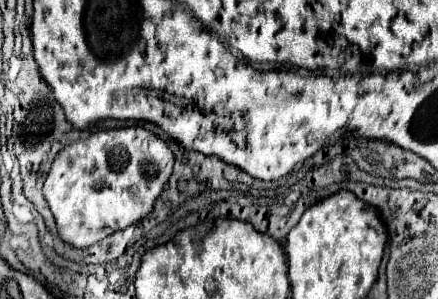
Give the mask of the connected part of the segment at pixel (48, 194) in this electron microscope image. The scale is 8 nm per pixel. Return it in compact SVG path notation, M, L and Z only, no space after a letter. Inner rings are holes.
M122 127L122 129L96 131L86 141L66 145L56 155L46 175L46 183L42 191L56 219L60 239L76 249L86 249L102 241L104 237L112 235L114 231L126 229L128 225L138 223L152 211L156 197L162 193L162 187L172 173L172 165L174 165L174 155L168 149L168 145L144 127Z

